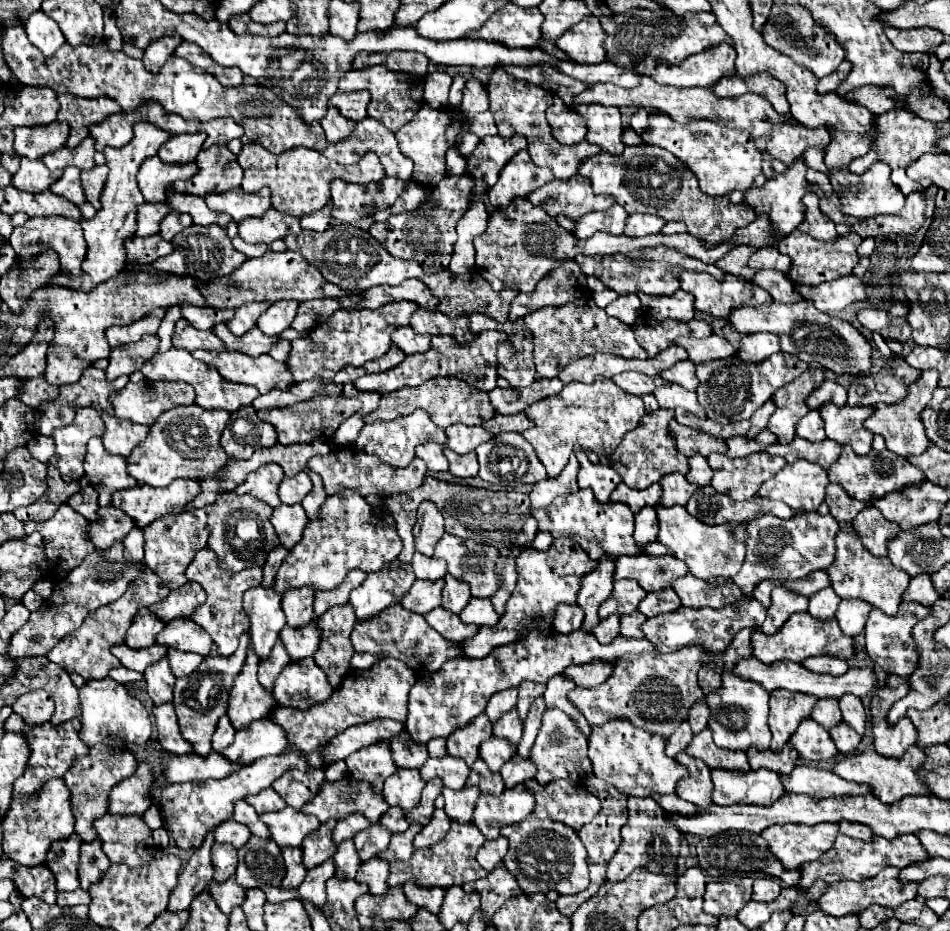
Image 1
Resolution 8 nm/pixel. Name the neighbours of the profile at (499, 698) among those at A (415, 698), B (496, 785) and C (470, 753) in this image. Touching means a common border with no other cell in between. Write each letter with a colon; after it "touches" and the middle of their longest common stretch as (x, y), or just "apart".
A: touches (497, 691)
B: apart
C: touches (488, 717)

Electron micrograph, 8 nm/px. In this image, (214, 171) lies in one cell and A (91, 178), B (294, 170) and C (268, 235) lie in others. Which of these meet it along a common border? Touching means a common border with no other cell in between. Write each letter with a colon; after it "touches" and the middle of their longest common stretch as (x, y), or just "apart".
A: apart
B: touches (241, 170)
C: apart

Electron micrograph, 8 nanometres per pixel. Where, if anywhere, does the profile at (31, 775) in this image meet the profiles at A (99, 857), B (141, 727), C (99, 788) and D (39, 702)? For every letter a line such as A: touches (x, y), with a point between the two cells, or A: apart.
A: apart
B: touches (79, 734)
C: touches (75, 759)
D: touches (28, 723)

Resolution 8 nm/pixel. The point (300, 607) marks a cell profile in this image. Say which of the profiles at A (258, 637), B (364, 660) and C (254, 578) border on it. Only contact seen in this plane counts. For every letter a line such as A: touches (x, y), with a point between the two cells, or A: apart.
A: touches (282, 608)
B: apart
C: apart

